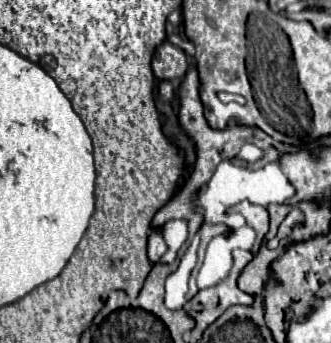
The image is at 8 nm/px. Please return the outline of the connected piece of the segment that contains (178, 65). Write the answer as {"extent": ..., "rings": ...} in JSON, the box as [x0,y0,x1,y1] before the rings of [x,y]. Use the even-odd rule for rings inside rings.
{"extent":[151,42,189,80],"rings":[[[163,42],[155,50],[151,68],[157,80],[181,80],[189,66],[187,66],[187,56],[179,46]]]}

